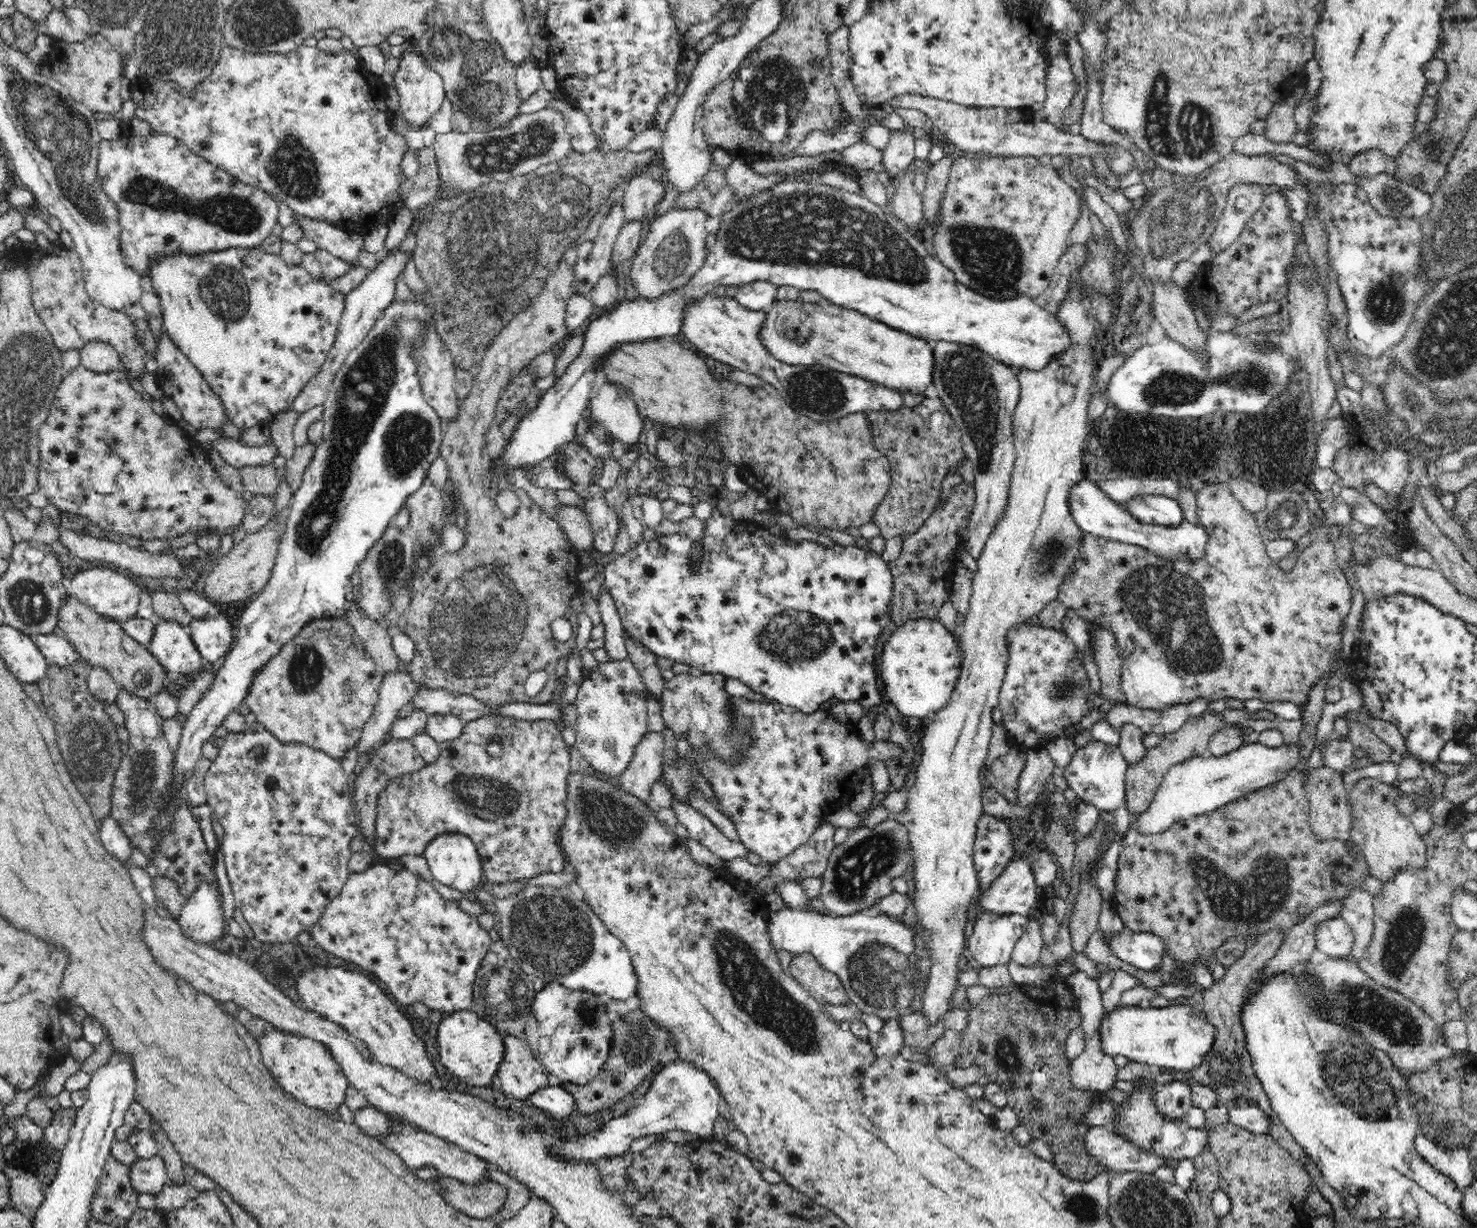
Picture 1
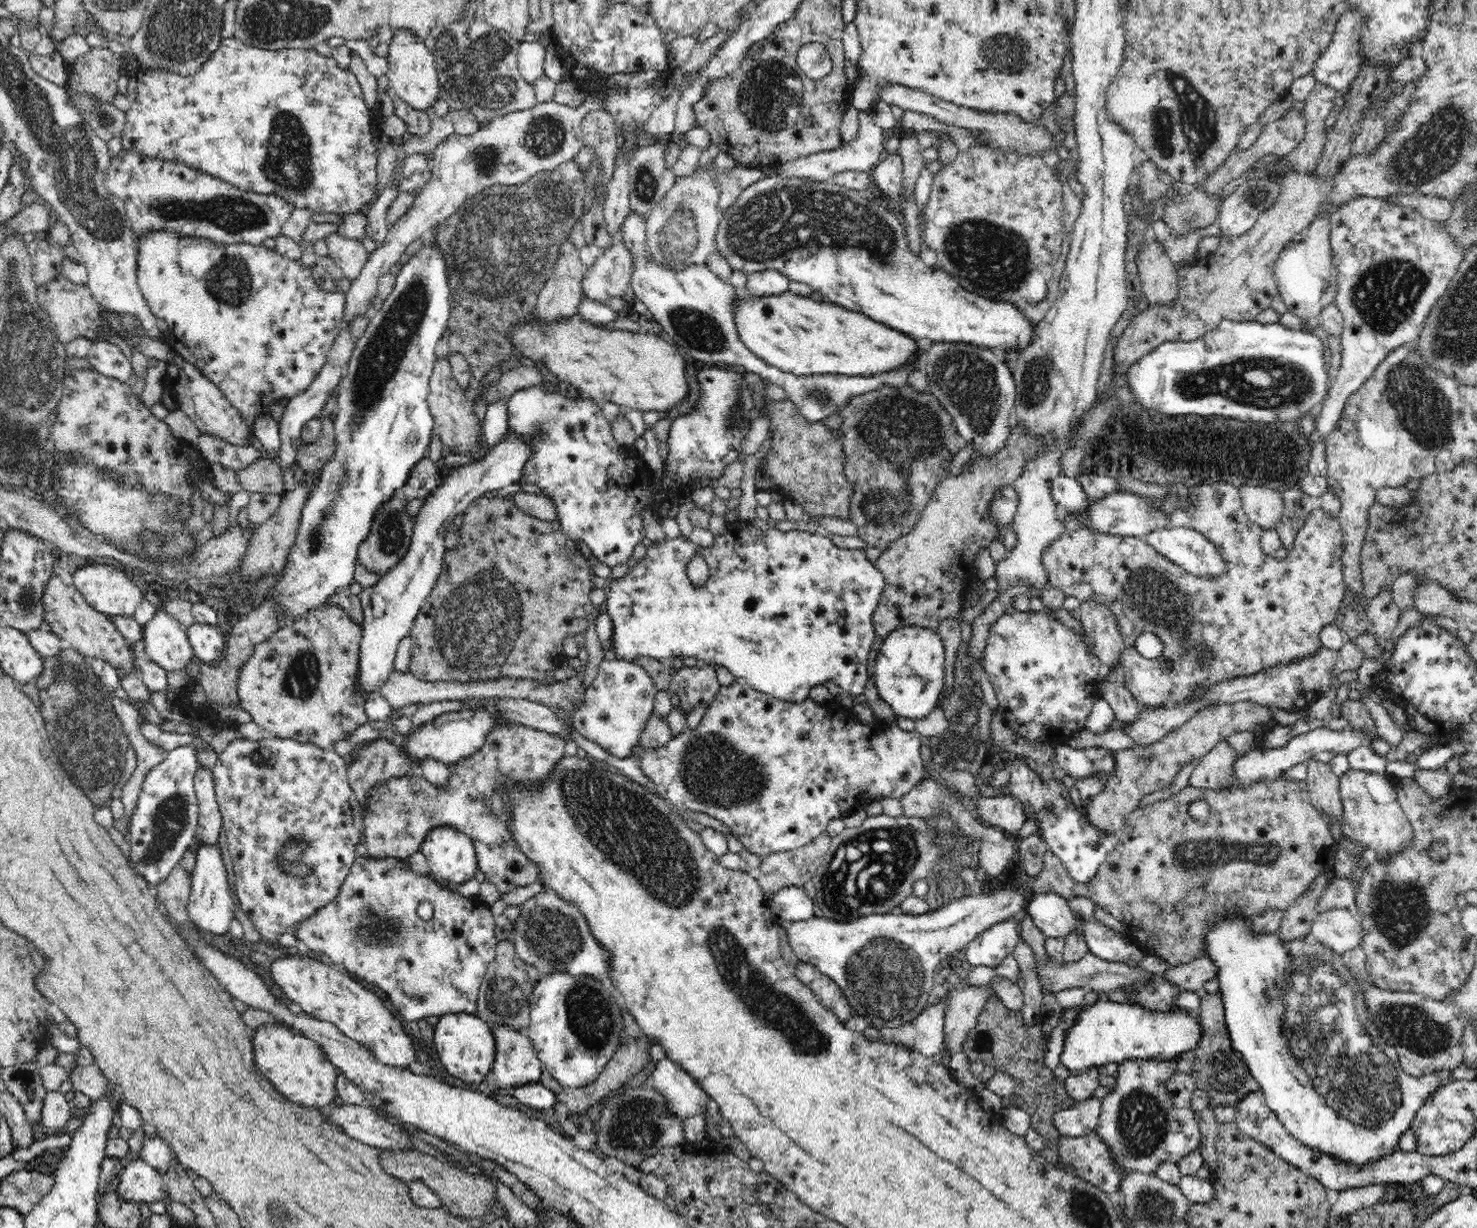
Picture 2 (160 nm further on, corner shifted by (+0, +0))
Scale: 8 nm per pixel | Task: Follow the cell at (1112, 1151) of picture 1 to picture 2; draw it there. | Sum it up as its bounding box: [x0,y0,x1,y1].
[1058,1132,1122,1192]

